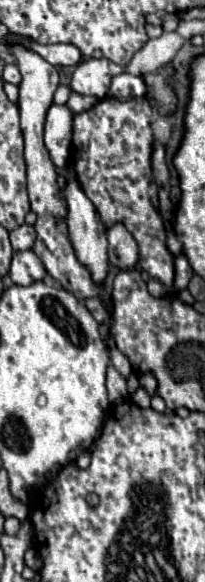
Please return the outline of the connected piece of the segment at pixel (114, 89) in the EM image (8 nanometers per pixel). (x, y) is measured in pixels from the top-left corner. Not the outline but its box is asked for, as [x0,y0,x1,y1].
[108,73,146,101]

